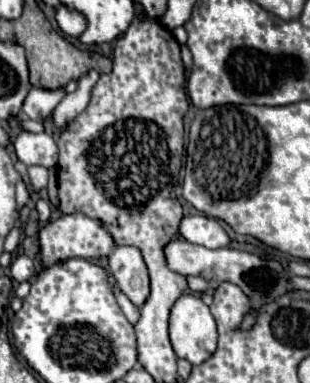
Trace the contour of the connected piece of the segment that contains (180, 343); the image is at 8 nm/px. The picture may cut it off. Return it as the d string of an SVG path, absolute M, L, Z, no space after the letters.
M181 295L169 319L171 345L177 357L201 365L217 349L217 327L209 307L195 295Z

